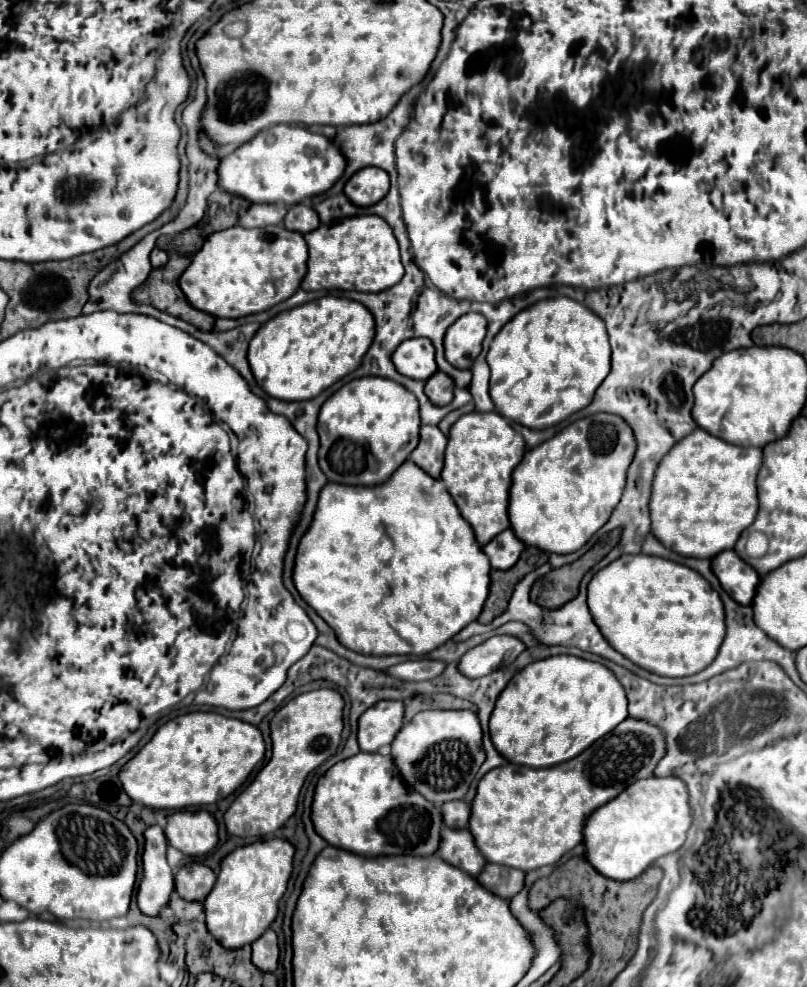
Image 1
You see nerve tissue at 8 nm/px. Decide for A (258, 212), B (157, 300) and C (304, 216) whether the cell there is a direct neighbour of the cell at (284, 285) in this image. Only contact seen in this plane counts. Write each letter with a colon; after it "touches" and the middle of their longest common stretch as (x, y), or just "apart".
A: touches (258, 227)
B: touches (186, 296)
C: touches (291, 229)

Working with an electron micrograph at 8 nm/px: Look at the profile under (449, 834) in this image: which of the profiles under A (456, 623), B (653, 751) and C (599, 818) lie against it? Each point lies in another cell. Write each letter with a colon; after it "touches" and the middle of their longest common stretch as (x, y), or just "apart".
A: apart
B: touches (476, 845)
C: apart

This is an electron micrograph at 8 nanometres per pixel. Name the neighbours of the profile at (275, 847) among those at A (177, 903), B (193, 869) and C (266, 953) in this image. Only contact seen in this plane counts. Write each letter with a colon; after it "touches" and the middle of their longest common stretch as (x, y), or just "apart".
A: touches (204, 910)
B: touches (212, 888)
C: touches (260, 936)

